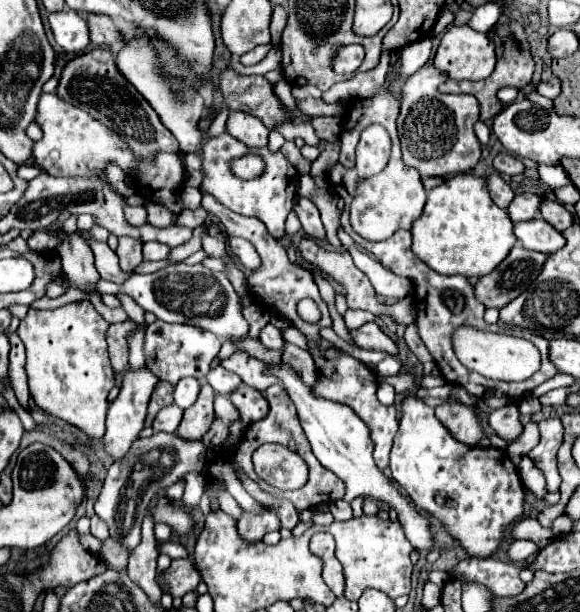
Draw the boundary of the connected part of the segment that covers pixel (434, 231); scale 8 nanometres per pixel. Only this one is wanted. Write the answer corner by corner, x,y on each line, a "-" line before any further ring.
456,175
428,191
424,213
412,225
414,255
440,275
488,275
516,243
512,221
494,205
482,177

